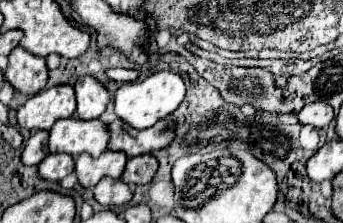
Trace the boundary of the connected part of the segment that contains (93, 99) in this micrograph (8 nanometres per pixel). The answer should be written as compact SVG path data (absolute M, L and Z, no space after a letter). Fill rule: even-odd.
M88 75L78 79L78 83L74 85L74 91L76 91L76 103L78 103L76 117L84 121L100 117L110 101L110 93L106 91L106 87Z

